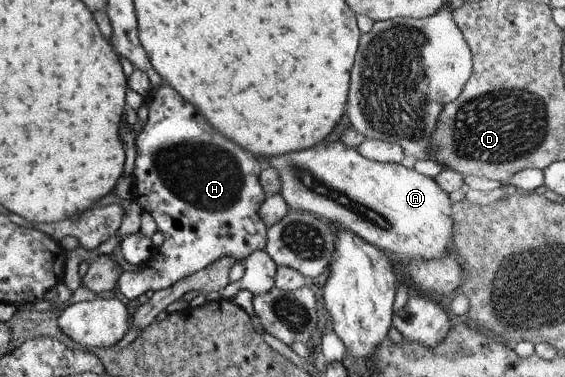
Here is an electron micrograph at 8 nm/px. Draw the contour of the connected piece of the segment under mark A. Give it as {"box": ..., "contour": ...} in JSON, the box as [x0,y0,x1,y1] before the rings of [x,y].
{"box":[260,140,454,260],"contour":[[[338,140],[323,141],[299,152],[261,158],[260,162],[263,167],[273,168],[277,172],[280,180],[279,194],[290,210],[305,211],[331,226],[346,228],[382,252],[390,252],[403,259],[432,260],[442,258],[446,252],[454,249],[448,194],[440,190],[432,178],[418,174],[412,168],[404,168],[399,163],[367,160]]]}

